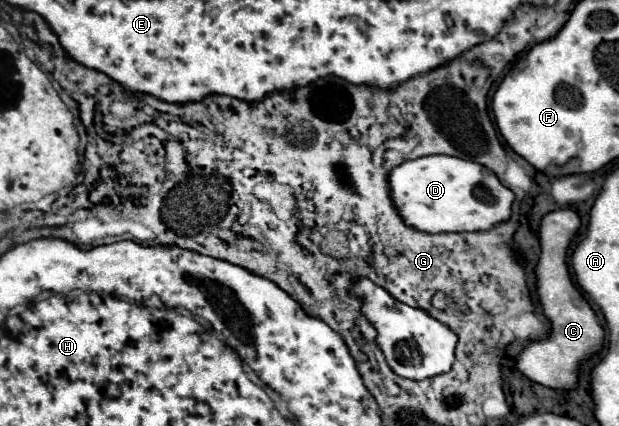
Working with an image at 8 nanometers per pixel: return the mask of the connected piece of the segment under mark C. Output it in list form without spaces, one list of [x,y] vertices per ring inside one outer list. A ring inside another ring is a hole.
[[[569,208],[553,210],[541,218],[541,228],[539,228],[541,256],[535,266],[535,278],[537,278],[539,304],[543,308],[545,318],[551,322],[551,334],[545,340],[529,342],[515,358],[517,368],[529,380],[549,388],[563,388],[563,390],[575,388],[577,366],[583,360],[587,360],[591,354],[599,352],[603,344],[603,328],[597,322],[597,316],[591,310],[591,306],[585,302],[585,298],[581,298],[581,292],[573,286],[565,264],[567,248],[579,226],[581,226],[579,216]]]

